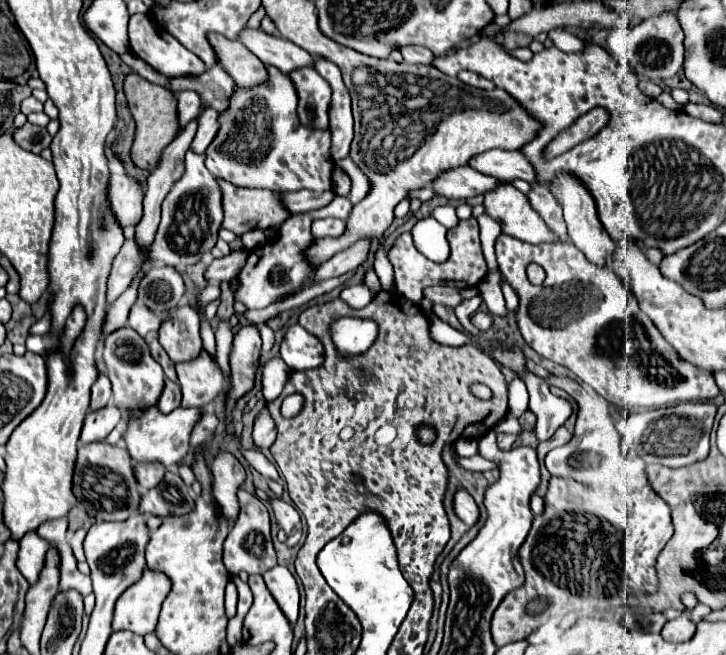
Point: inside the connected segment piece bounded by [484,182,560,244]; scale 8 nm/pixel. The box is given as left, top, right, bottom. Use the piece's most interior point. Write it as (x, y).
(509, 206)

